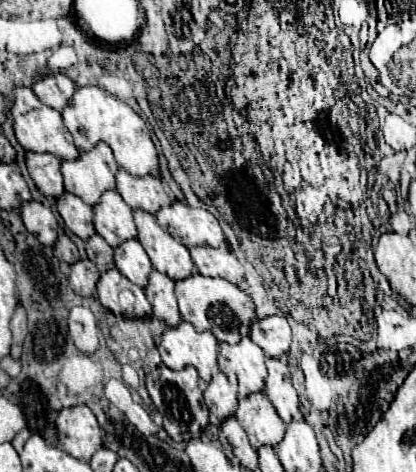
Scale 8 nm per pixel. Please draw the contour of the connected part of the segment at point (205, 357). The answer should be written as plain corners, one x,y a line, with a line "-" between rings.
182,320
178,326
166,328
156,348
162,356
162,362
172,370
182,370
184,366
192,364
206,382
210,382
212,374
218,370
218,340
208,330
202,334
196,332
186,320

